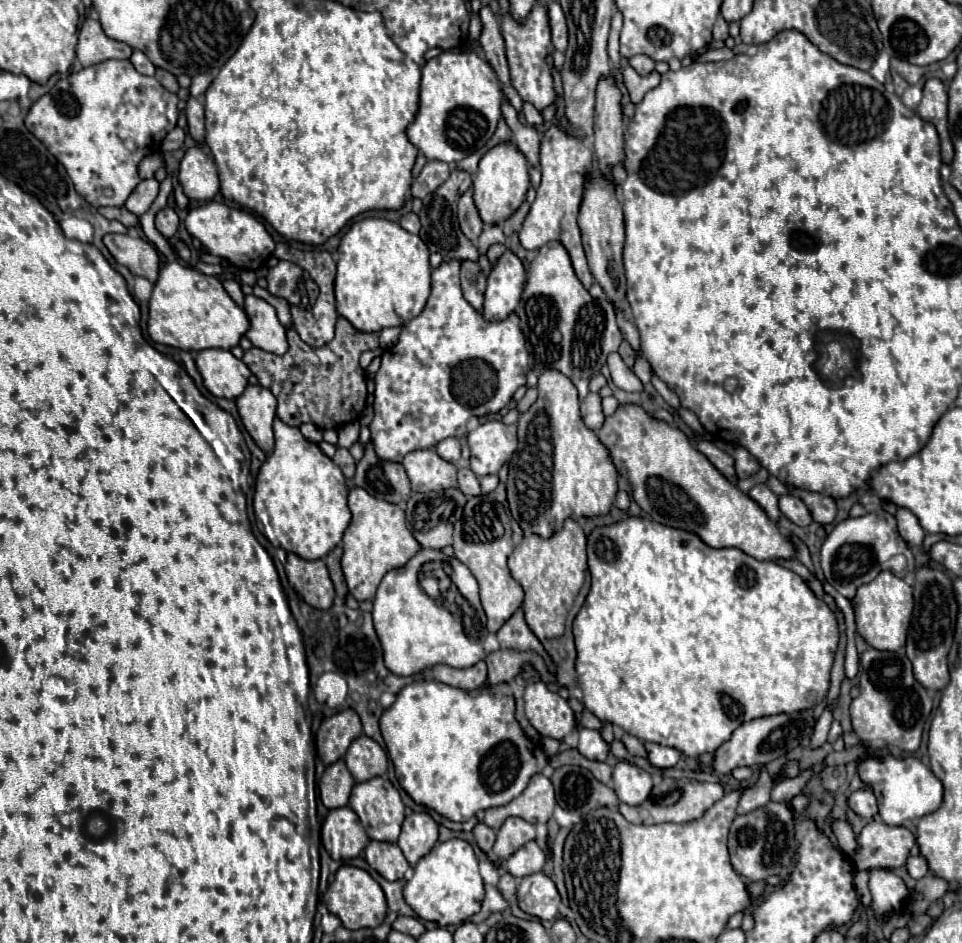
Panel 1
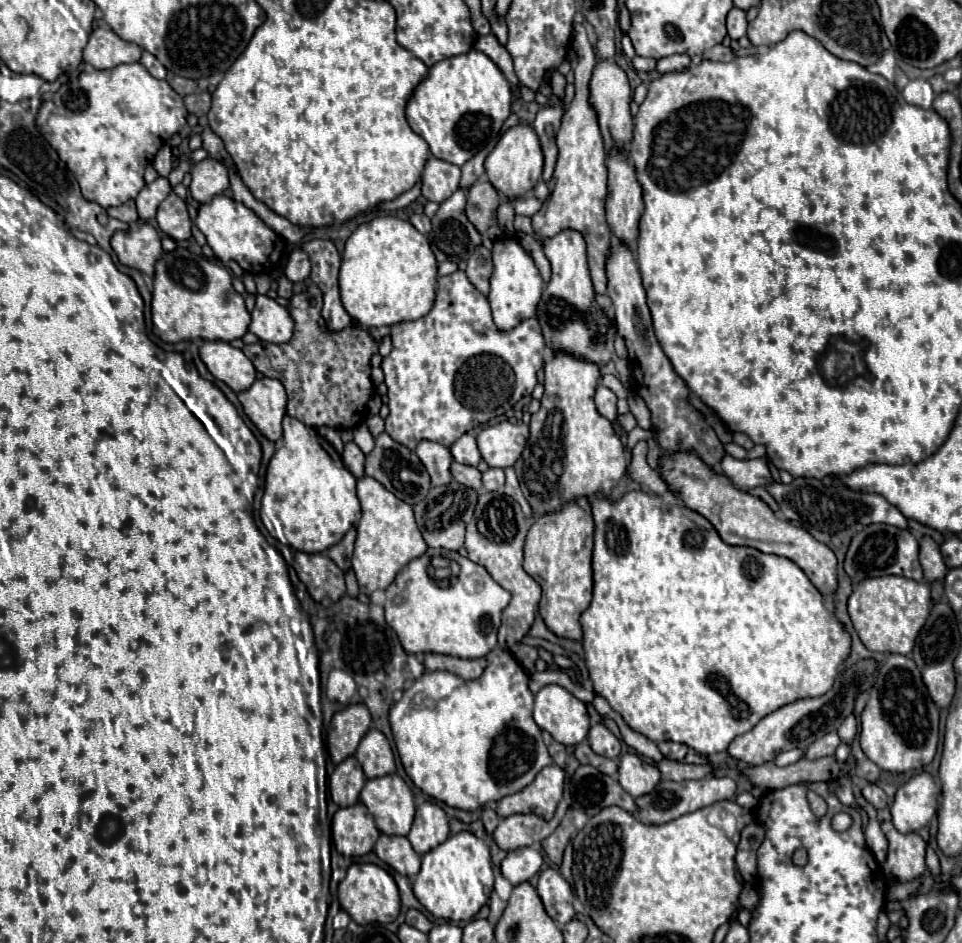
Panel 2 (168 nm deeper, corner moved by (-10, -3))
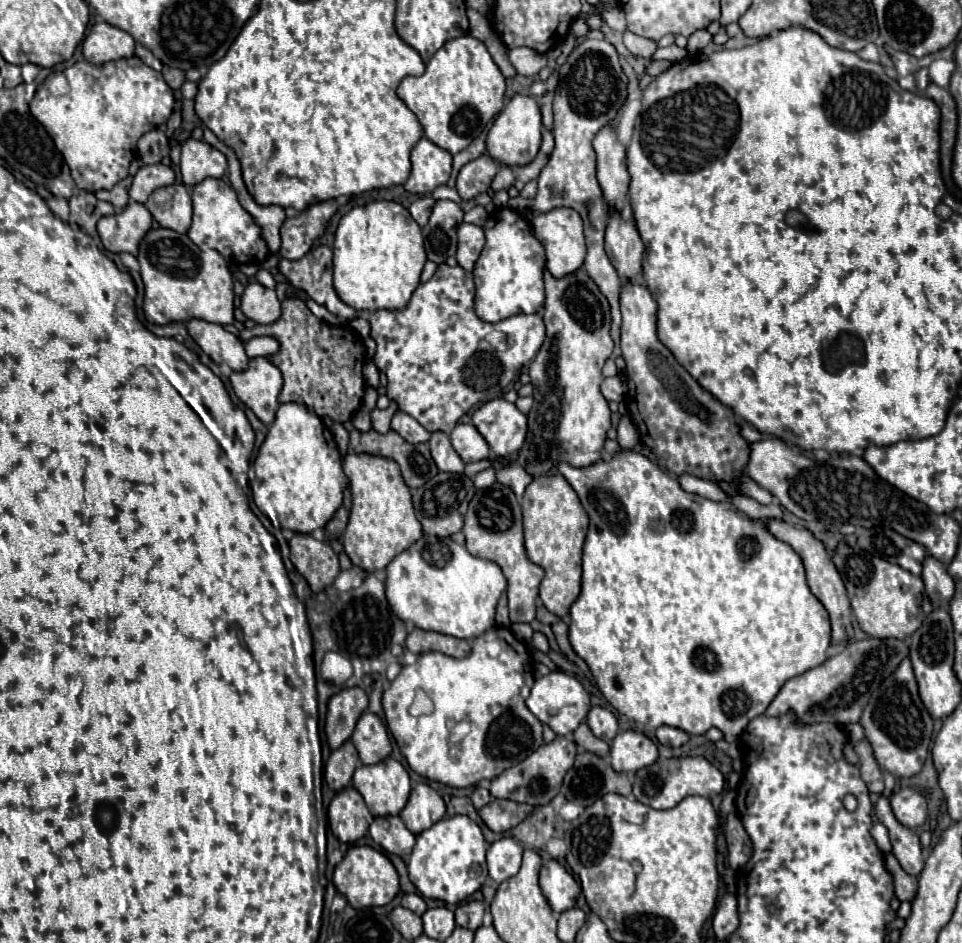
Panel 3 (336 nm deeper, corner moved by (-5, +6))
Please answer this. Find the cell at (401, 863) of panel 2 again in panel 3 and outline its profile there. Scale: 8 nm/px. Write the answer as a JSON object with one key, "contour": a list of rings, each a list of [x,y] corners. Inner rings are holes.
{"contour":[[[382,816],[374,818],[370,826],[372,840],[382,846],[386,852],[396,856],[408,856],[414,848],[414,834],[404,826],[400,816]]]}

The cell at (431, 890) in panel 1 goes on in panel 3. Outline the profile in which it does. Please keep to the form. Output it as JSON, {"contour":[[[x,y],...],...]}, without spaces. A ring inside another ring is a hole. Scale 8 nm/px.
{"contour":[[[456,814],[438,820],[416,836],[416,846],[408,860],[408,874],[424,898],[444,900],[446,904],[464,902],[484,884],[486,868],[486,840],[476,822],[468,816]]]}

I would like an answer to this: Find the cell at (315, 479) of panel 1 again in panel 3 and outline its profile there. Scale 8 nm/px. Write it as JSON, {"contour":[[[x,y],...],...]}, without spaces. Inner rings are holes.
{"contour":[[[296,402],[280,404],[276,410],[276,420],[270,424],[252,468],[256,472],[256,478],[252,482],[254,502],[275,528],[312,534],[314,530],[324,528],[334,512],[342,506],[342,490],[348,486],[348,478],[342,472],[342,456],[330,428],[308,406]]]}

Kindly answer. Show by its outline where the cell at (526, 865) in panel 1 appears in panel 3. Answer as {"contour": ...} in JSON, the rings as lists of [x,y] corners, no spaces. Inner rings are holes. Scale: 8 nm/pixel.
{"contour":[[[500,838],[494,844],[490,844],[490,848],[486,852],[490,878],[500,884],[506,878],[514,876],[520,870],[522,852],[524,852],[522,844],[514,842],[512,838]]]}

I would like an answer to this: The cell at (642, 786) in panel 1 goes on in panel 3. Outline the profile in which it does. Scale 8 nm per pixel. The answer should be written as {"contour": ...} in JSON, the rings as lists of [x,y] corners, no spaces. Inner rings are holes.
{"contour":[[[618,732],[610,746],[610,764],[616,772],[636,774],[640,768],[654,764],[658,758],[656,744],[640,732]]]}

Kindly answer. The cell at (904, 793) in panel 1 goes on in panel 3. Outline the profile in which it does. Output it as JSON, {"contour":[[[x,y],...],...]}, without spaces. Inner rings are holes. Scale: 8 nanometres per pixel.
{"contour":[[[904,788],[894,792],[890,798],[894,816],[908,828],[918,828],[924,824],[928,814],[928,804],[916,788]]]}

